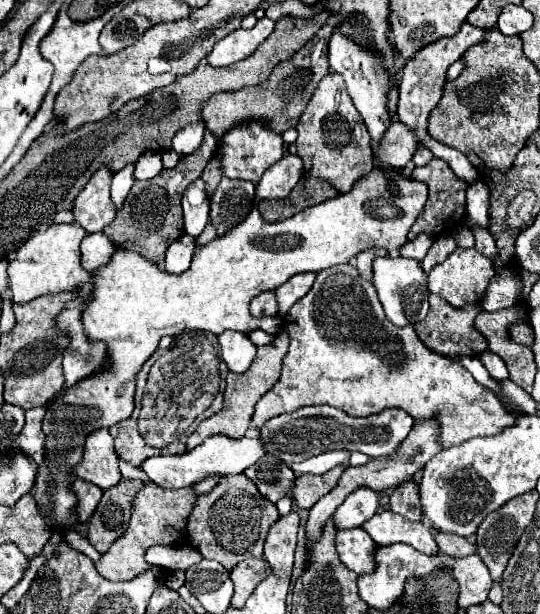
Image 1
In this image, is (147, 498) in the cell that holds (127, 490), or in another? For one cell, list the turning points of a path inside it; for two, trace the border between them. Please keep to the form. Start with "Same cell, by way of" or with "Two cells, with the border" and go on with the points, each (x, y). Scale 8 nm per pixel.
Two cells, with the border (102, 554), (107, 553), (108, 549), (111, 549), (112, 543), (126, 533), (133, 511), (132, 501), (145, 487), (145, 484)

